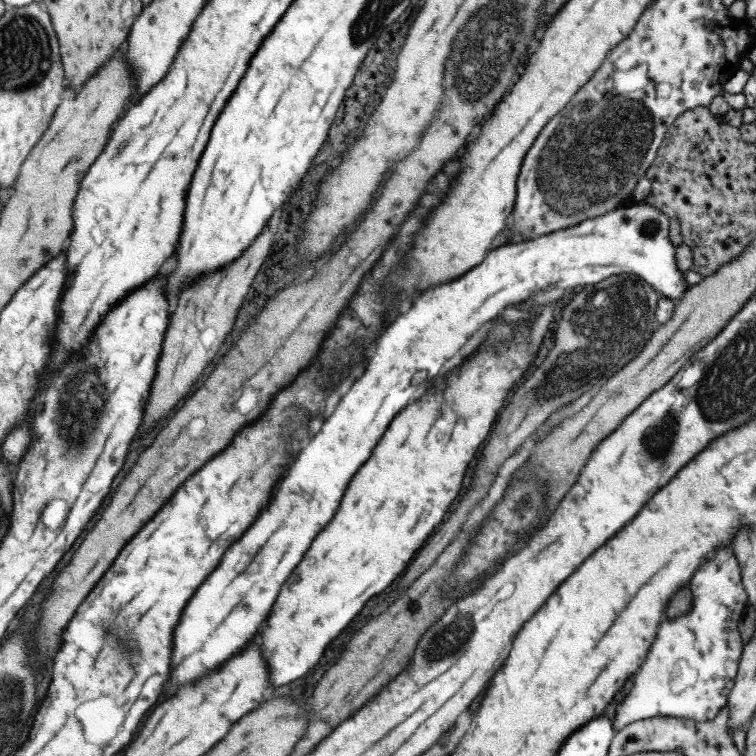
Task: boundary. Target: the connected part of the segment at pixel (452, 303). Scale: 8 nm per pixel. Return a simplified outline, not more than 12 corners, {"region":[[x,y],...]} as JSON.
{"region":[[654,206],[499,246],[387,324],[173,632],[240,653],[389,422],[485,322],[621,273],[687,286]]}

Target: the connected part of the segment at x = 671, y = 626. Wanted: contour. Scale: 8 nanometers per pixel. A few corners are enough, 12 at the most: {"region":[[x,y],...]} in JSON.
{"region":[[731,548],[659,624],[614,731],[725,708],[748,603]]}

